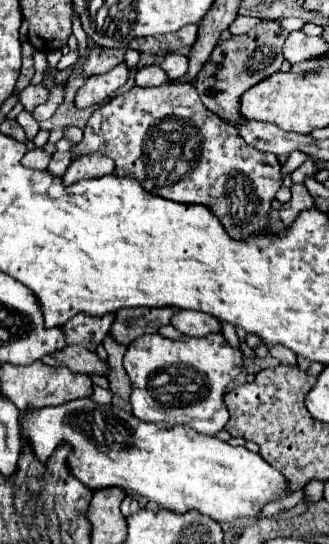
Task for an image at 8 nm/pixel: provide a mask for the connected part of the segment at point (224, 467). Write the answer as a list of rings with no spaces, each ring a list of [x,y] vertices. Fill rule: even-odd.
[[[90,398],[26,412],[22,416],[22,434],[32,442],[34,454],[40,460],[48,458],[62,440],[70,442],[74,448],[68,458],[70,470],[84,486],[92,490],[118,486],[128,492],[146,496],[150,502],[156,502],[160,508],[170,510],[174,514],[198,510],[200,514],[206,514],[216,522],[236,522],[244,518],[256,520],[268,502],[278,502],[290,494],[288,480],[284,478],[284,474],[270,466],[260,454],[254,454],[244,446],[230,446],[214,436],[194,432],[188,426],[142,422],[134,414],[124,412],[122,408],[116,408],[112,404],[94,404]]]

